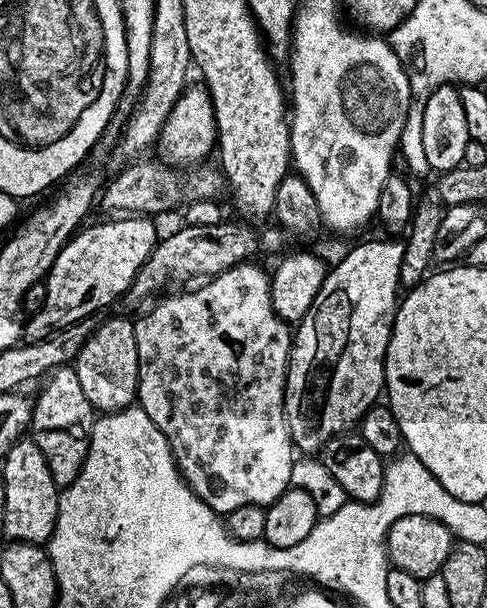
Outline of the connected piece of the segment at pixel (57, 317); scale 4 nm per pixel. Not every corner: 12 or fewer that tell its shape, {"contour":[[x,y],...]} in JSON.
{"contour":[[146,216],[83,225],[29,341],[119,301],[160,241]]}

